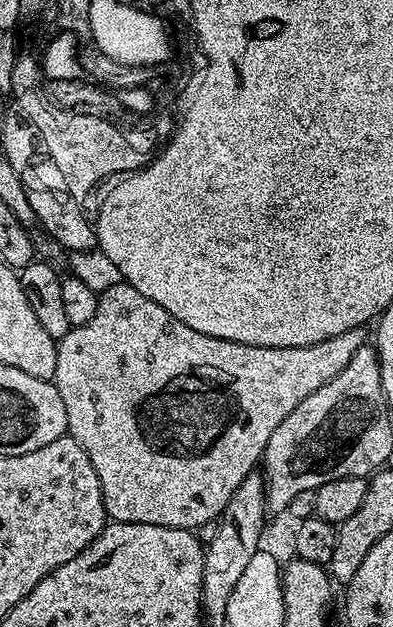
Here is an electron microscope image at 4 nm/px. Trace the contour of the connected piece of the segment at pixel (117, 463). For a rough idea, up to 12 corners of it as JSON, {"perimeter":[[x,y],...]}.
{"perimeter":[[126,283],[53,383],[111,521],[199,531],[365,344],[201,335]]}

